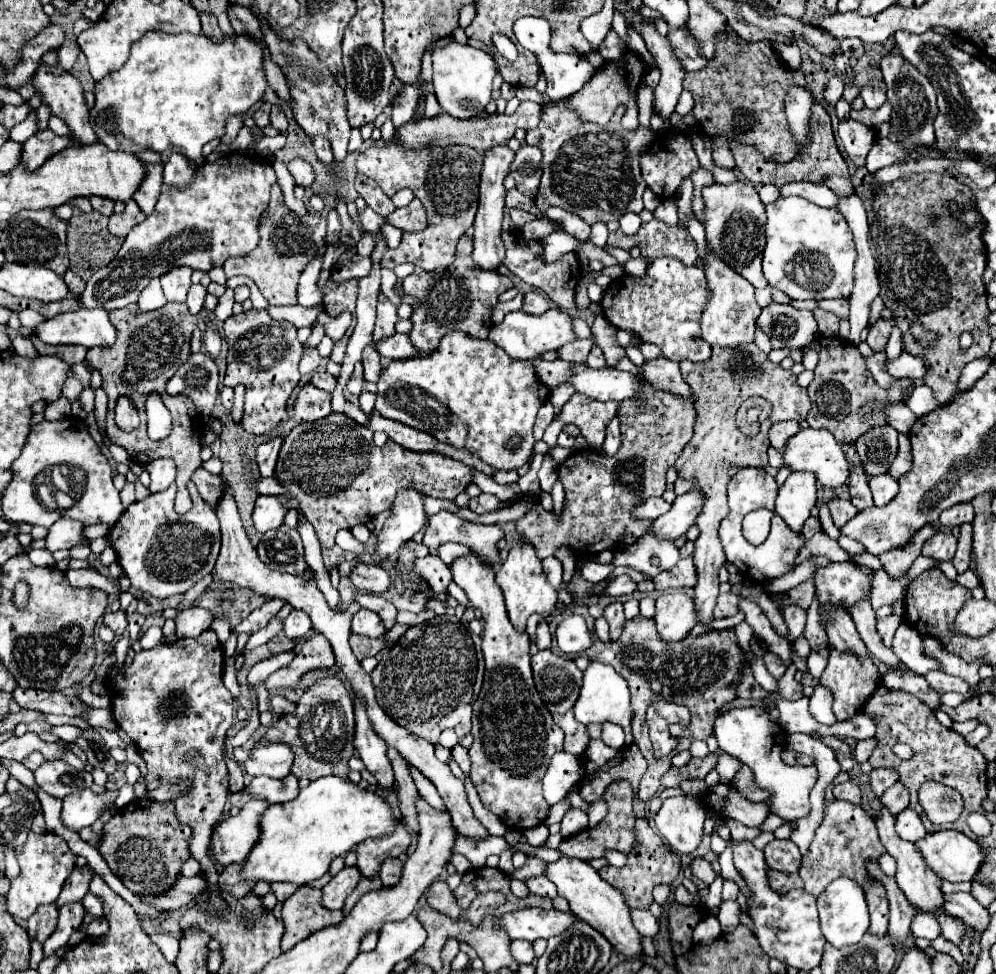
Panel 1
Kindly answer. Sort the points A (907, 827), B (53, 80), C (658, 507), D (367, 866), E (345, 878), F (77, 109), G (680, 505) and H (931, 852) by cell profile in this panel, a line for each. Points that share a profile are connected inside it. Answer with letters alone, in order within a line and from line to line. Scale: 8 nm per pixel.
A
B F
C
D
E
G
H

